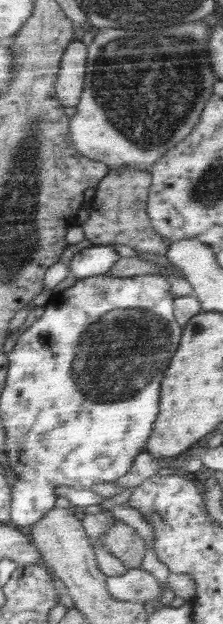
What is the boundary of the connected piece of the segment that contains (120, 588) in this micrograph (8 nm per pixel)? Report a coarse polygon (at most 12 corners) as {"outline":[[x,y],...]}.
{"outline":[[140,568],[108,576],[112,597],[163,606],[157,579]]}

